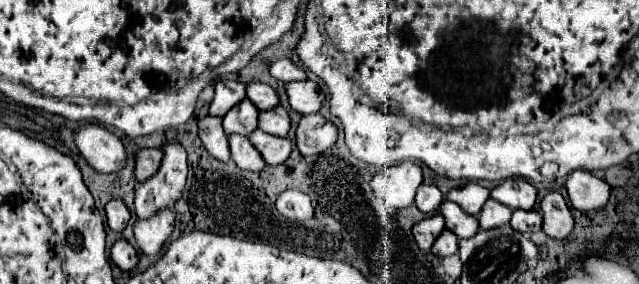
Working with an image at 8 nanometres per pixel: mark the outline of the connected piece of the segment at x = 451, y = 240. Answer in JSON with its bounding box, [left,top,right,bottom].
[431,230,459,258]

